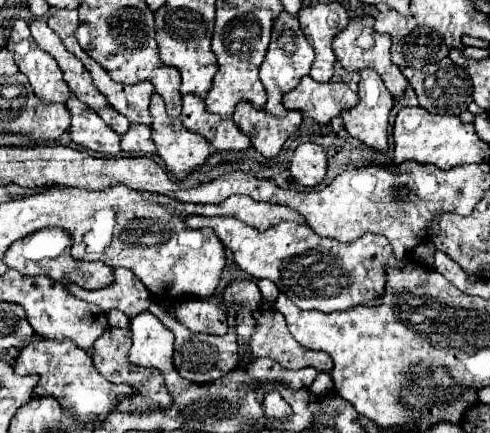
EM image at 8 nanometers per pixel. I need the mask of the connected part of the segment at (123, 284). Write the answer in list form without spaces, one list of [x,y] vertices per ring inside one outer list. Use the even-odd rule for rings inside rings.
[[[115,268],[115,282],[113,286],[101,288],[101,290],[79,290],[79,286],[69,284],[69,292],[77,298],[97,304],[103,312],[109,312],[113,308],[123,310],[129,318],[135,318],[139,312],[149,310],[153,296],[143,286],[143,282],[133,276],[127,268]]]

